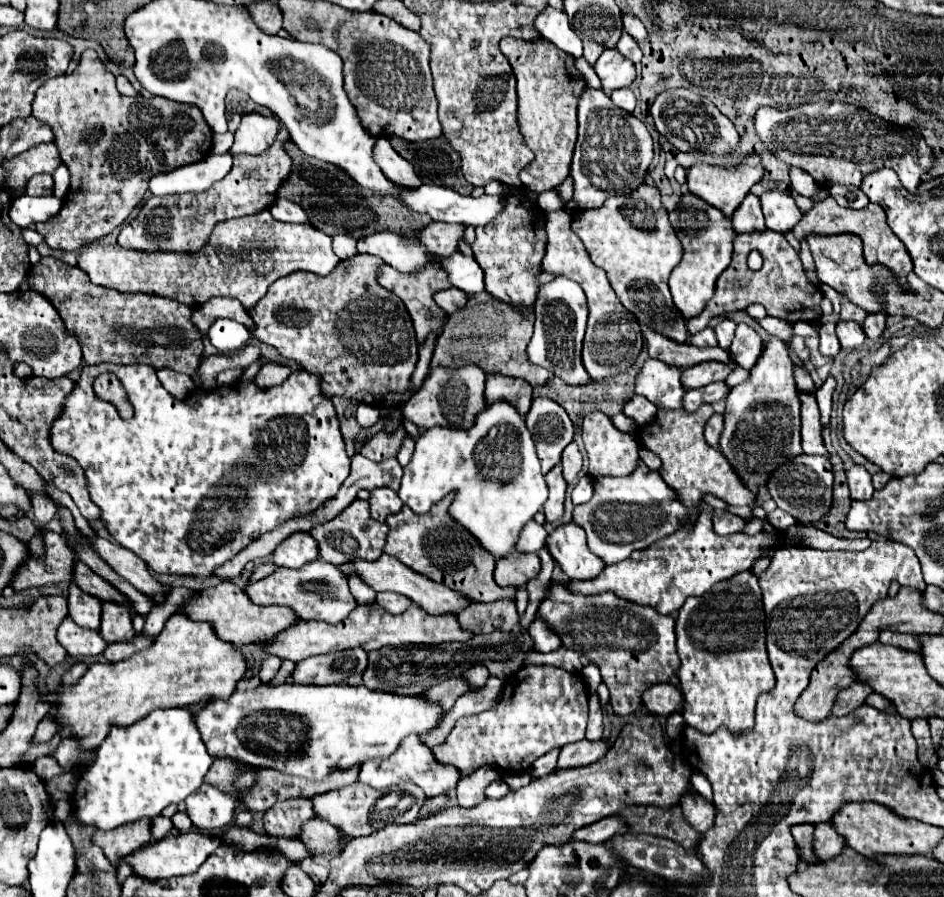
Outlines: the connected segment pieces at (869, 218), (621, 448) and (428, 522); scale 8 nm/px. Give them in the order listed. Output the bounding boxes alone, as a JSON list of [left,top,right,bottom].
[[793,197,913,281],[583,411,639,477],[383,499,517,603]]

